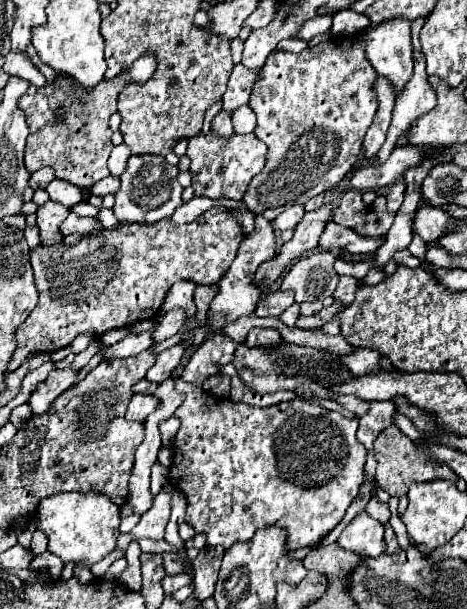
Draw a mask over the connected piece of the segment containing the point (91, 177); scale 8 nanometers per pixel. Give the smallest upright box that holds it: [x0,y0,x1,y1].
[19,52,157,188]

